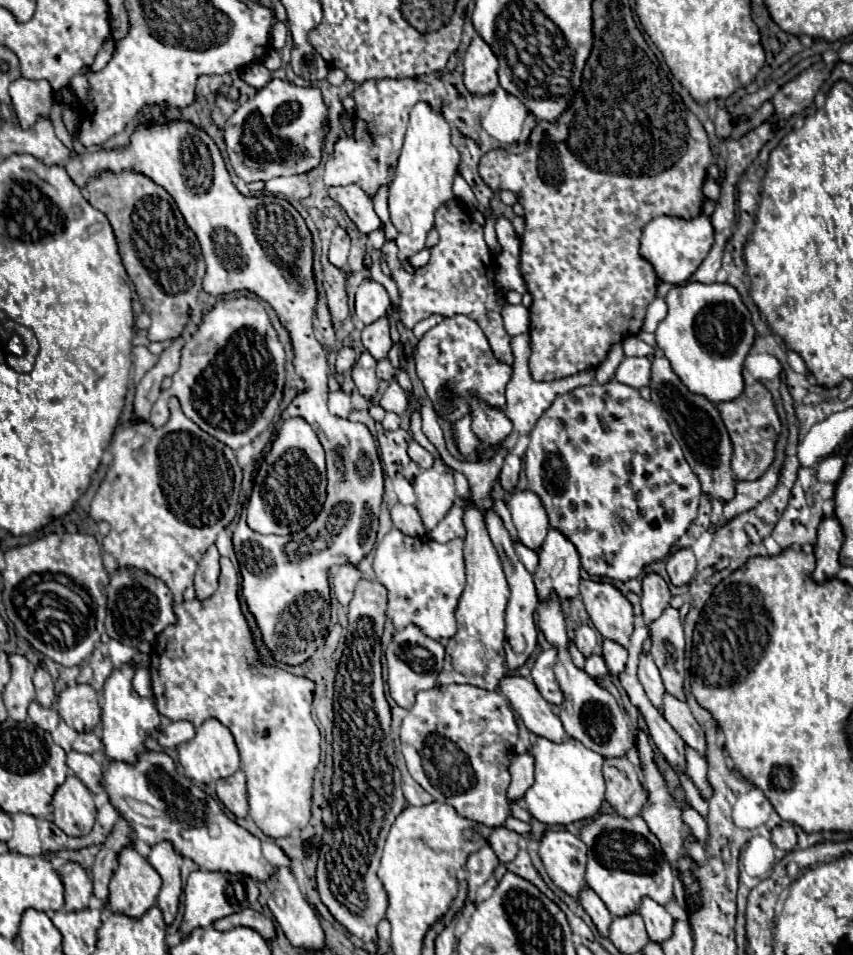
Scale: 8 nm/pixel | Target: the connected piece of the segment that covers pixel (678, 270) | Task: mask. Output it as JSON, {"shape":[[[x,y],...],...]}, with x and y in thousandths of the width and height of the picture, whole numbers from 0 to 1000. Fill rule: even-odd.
{"shape":[[[825,224],[809,230],[795,226],[771,226],[757,235],[750,247],[753,270],[762,274],[771,293],[783,297],[804,295],[818,283],[823,272],[830,268],[835,255],[837,255],[837,239],[832,228],[828,228]]]}

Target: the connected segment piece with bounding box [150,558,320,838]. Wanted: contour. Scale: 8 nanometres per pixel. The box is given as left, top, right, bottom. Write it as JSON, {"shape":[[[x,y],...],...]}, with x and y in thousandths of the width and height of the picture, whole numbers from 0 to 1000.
{"shape":[[[258,584],[257,614],[251,624],[204,635],[206,651],[185,664],[185,670],[176,681],[181,733],[185,746],[199,754],[220,754],[227,760],[234,760],[239,754],[253,752],[270,762],[291,819],[293,854],[312,875],[333,877],[359,867],[363,859],[366,815],[375,798],[375,764],[366,754],[368,714],[305,691],[295,660],[281,637],[279,612],[279,600],[272,588]]]}

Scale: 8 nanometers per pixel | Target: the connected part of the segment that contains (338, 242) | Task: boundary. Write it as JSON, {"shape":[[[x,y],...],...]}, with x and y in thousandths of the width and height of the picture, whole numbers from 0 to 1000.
{"shape":[[[394,239],[392,241],[392,247],[389,247],[389,253],[387,253],[387,264],[385,264],[385,270],[392,279],[396,281],[403,281],[403,276],[408,274],[408,264],[410,264],[410,247],[406,245],[403,239]]]}

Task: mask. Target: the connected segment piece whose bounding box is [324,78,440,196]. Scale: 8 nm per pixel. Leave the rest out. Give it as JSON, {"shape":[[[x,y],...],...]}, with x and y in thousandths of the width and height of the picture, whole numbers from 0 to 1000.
{"shape":[[[474,82],[474,84],[429,84],[415,96],[417,117],[415,132],[417,138],[413,145],[401,145],[394,149],[392,165],[382,170],[380,195],[408,195],[422,191],[431,205],[438,205],[448,193],[457,193],[462,186],[464,168],[469,161],[471,145],[476,138],[478,117],[488,107],[502,107],[511,117],[516,117],[516,107],[504,88]]]}

